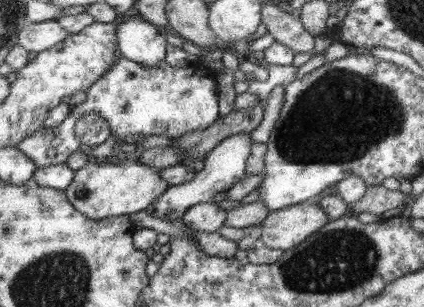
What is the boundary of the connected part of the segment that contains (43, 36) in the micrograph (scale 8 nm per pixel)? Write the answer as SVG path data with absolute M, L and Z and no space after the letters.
M57 20L43 21L43 23L32 23L29 21L27 27L23 27L19 33L19 43L28 52L49 49L63 41L68 36L67 31L59 25Z

